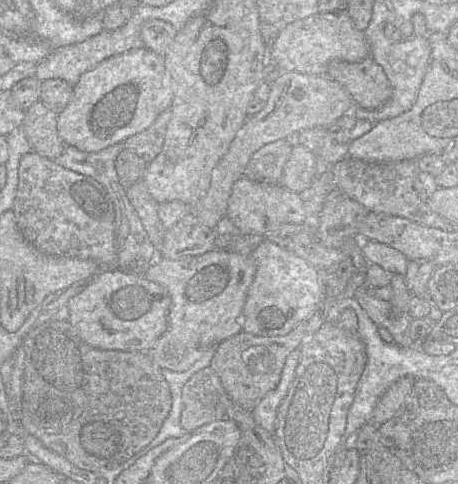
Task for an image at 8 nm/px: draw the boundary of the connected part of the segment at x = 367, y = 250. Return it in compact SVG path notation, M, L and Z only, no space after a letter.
M365 240L362 241L362 252L369 264L379 265L390 275L406 273L409 260L397 249L377 241Z

